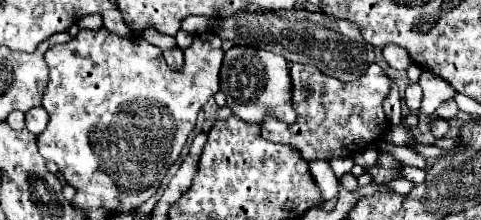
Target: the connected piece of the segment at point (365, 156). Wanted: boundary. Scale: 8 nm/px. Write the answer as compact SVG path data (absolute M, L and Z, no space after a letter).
M366 148L363 151L357 152L353 155L355 164L362 166L363 168L368 169L372 165L378 163L378 150Z

